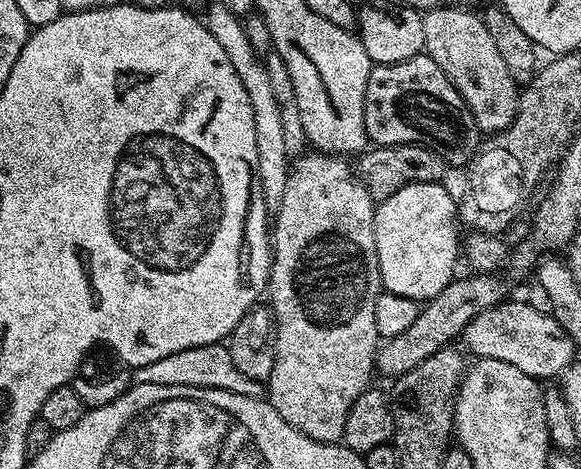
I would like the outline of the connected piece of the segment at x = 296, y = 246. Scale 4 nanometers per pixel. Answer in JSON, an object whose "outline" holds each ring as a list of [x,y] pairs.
{"outline":[[[309,151],[296,158],[296,160],[292,162],[289,170],[289,178],[287,179],[287,187],[283,191],[283,199],[279,203],[277,210],[275,210],[275,216],[271,221],[271,264],[269,266],[269,284],[267,286],[267,297],[270,297],[268,300],[271,302],[271,308],[273,310],[273,320],[277,322],[277,338],[275,339],[275,367],[271,367],[271,375],[269,376],[269,380],[267,382],[267,400],[269,404],[275,407],[275,411],[279,411],[279,415],[285,422],[287,422],[287,424],[298,429],[303,435],[307,435],[316,441],[332,441],[334,443],[340,442],[345,436],[347,415],[351,411],[351,403],[355,403],[355,399],[359,399],[359,395],[363,395],[363,391],[370,388],[372,381],[369,380],[371,380],[372,377],[375,377],[377,350],[379,348],[379,338],[377,335],[377,328],[375,327],[375,299],[379,299],[379,295],[383,291],[383,286],[381,284],[381,272],[379,271],[379,259],[377,258],[377,252],[375,251],[375,219],[373,218],[375,202],[373,197],[367,191],[367,187],[362,183],[361,178],[357,176],[354,166],[350,164],[350,162],[348,165],[348,163],[345,161],[348,160],[341,155],[330,155],[320,151]]]}

